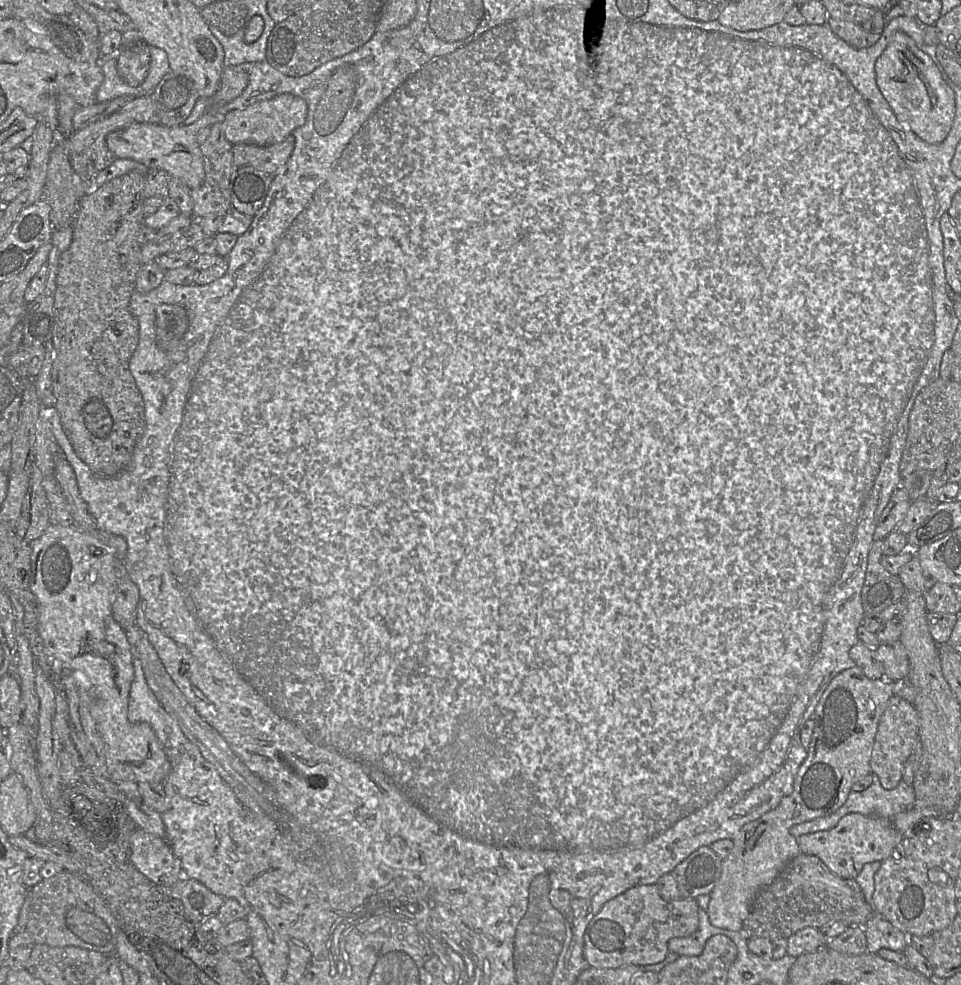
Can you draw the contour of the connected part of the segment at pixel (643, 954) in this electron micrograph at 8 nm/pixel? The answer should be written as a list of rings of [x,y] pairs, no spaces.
[[[656,884],[640,885],[608,901],[584,934],[583,954],[593,968],[646,966],[662,962],[672,938],[692,935],[699,927],[699,905],[694,898],[665,901]]]

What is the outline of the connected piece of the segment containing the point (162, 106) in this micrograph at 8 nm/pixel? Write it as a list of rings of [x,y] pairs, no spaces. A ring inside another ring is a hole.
[[[169,70],[149,94],[158,113],[160,125],[176,126],[191,113],[198,91],[190,78]]]

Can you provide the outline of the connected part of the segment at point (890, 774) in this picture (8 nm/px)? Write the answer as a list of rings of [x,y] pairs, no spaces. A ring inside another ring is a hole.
[[[893,695],[878,724],[870,767],[883,788],[891,790],[902,780],[904,765],[919,742],[918,715],[914,706],[899,696]]]

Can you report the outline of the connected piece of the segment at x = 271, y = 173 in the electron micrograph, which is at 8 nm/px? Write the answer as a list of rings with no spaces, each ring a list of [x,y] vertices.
[[[292,133],[282,142],[267,146],[250,143],[234,144],[230,176],[231,208],[253,217],[263,206],[273,179],[287,163],[294,145],[295,138]]]

